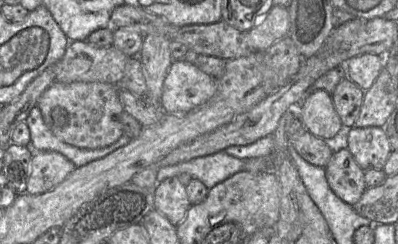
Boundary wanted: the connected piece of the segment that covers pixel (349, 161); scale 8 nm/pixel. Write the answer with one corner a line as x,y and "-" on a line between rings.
344,145
335,148
325,171
332,191
350,206
354,206
367,189
365,171

